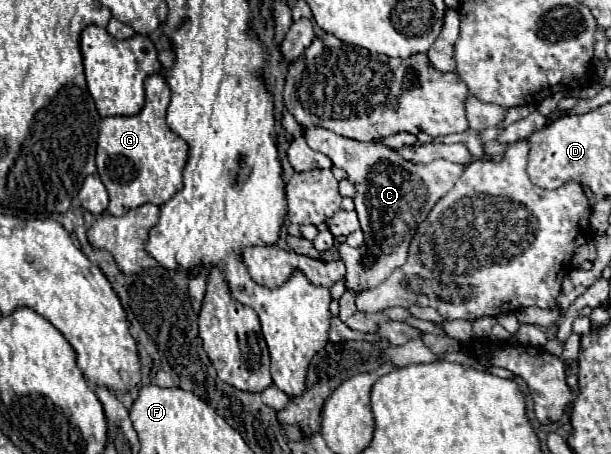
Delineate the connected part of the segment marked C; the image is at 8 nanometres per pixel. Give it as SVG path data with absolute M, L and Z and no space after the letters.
M322 127L304 129L304 139L314 151L330 157L334 167L344 169L348 179L356 185L354 203L366 241L364 247L356 249L354 253L342 253L342 261L346 263L346 289L354 293L374 289L376 285L384 283L394 269L404 265L416 227L424 221L434 203L452 189L464 167L446 159L414 165L402 159L390 147L338 137Z

